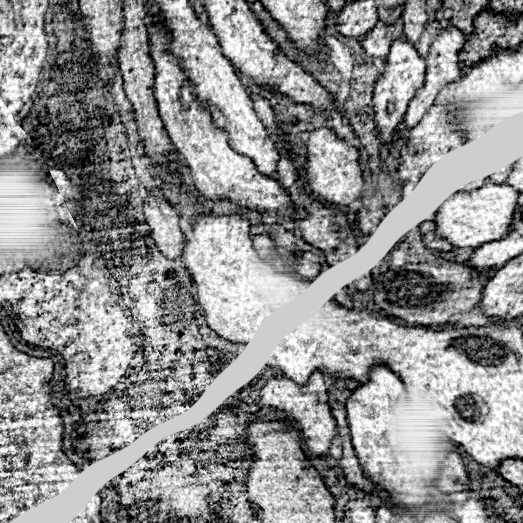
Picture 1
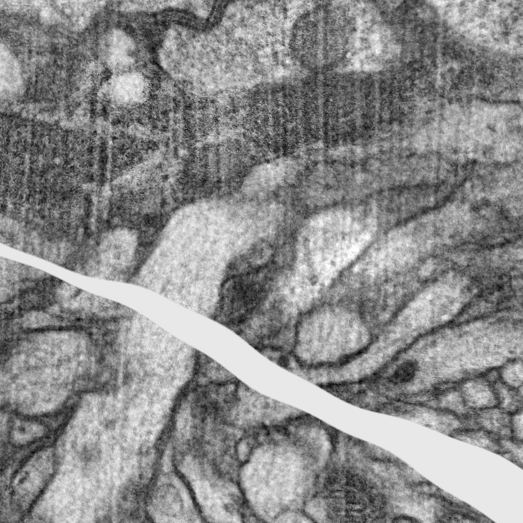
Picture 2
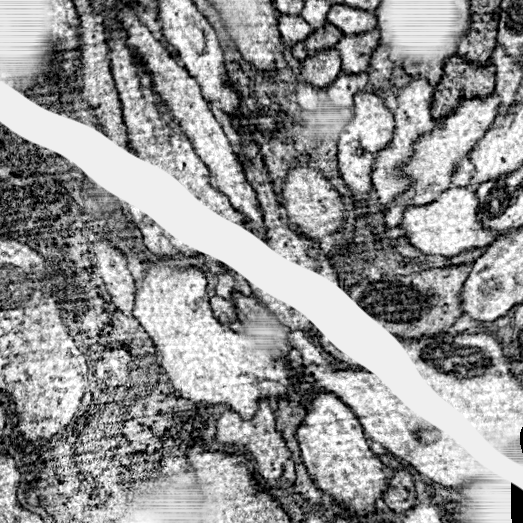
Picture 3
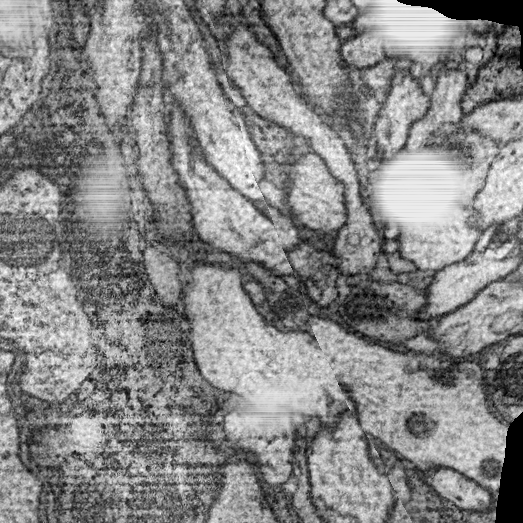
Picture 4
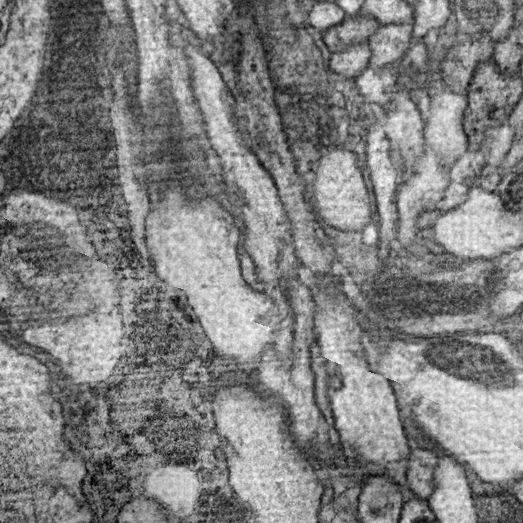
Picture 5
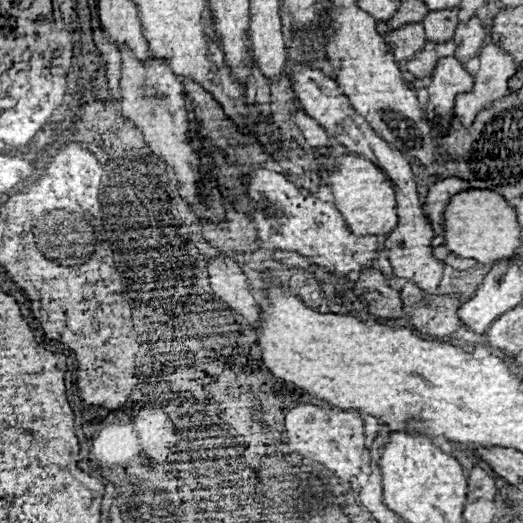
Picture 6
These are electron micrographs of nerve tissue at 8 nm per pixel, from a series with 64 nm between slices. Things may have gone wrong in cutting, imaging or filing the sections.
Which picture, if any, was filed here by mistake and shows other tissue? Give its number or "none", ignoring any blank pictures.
none

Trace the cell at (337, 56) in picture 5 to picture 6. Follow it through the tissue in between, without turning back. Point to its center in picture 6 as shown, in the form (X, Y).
(407, 43)

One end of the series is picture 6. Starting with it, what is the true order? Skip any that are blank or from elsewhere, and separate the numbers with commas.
6, 2, 4, 1, 3, 5

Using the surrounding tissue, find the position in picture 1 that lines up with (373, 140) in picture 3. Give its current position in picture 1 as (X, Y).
(405, 98)

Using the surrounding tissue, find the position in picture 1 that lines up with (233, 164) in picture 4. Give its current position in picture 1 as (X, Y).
(227, 118)

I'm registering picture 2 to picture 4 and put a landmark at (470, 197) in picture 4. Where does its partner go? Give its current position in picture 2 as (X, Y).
(312, 517)

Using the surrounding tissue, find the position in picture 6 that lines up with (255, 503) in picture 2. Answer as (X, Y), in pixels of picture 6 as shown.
(515, 245)

